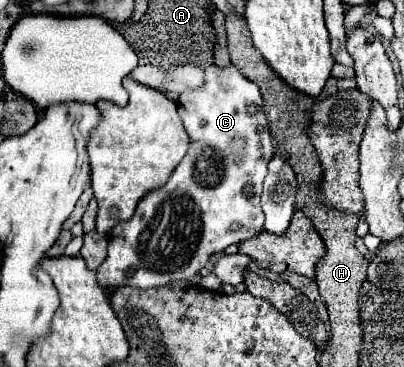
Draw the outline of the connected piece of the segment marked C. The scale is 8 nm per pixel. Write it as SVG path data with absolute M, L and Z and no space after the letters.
M208 66L202 88L184 92L178 98L178 112L190 136L190 150L172 172L166 186L146 194L128 222L118 222L108 234L108 258L98 268L98 284L102 288L134 286L140 290L160 288L174 280L196 276L216 252L224 252L230 244L258 236L264 226L260 208L260 192L266 176L268 160L274 156L274 142L262 112L262 94L256 84L246 80L236 66Z

